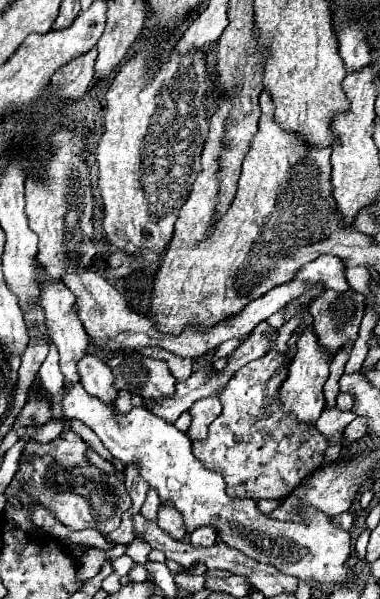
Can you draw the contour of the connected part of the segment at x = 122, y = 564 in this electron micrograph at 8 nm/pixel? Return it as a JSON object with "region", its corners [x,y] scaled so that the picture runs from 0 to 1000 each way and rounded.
{"region":[[[332,925],[295,937],[300,955],[316,963],[334,962],[353,942],[353,937]]]}

